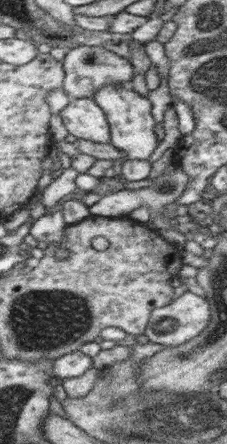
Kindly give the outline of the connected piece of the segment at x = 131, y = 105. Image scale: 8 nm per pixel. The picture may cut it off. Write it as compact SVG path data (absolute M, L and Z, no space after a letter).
M116 83L102 85L92 95L92 101L102 109L107 117L109 125L109 144L118 149L122 155L122 161L132 159L148 159L150 153L156 147L154 137L154 121L150 117L150 101L133 91L132 87L116 87Z

